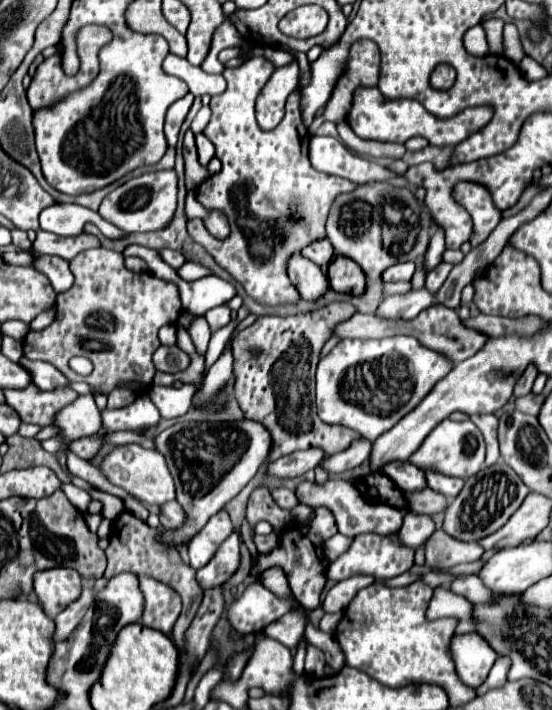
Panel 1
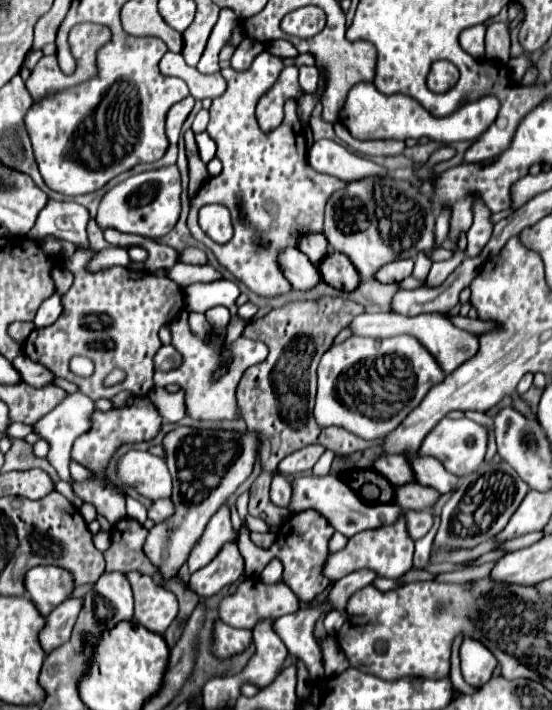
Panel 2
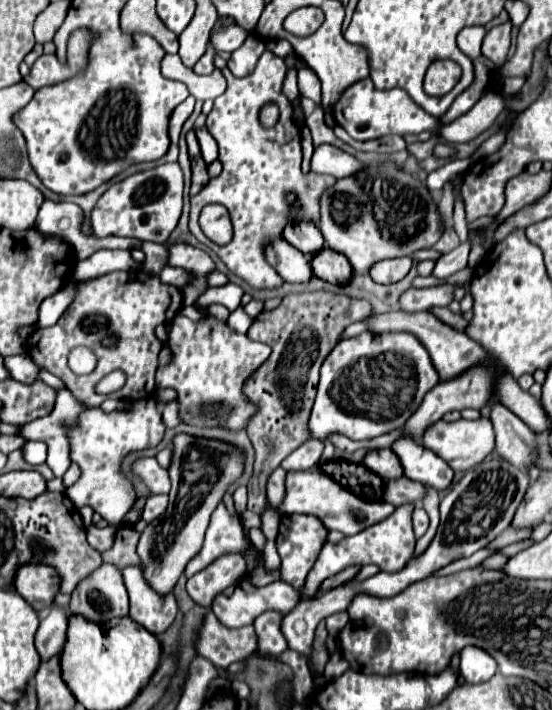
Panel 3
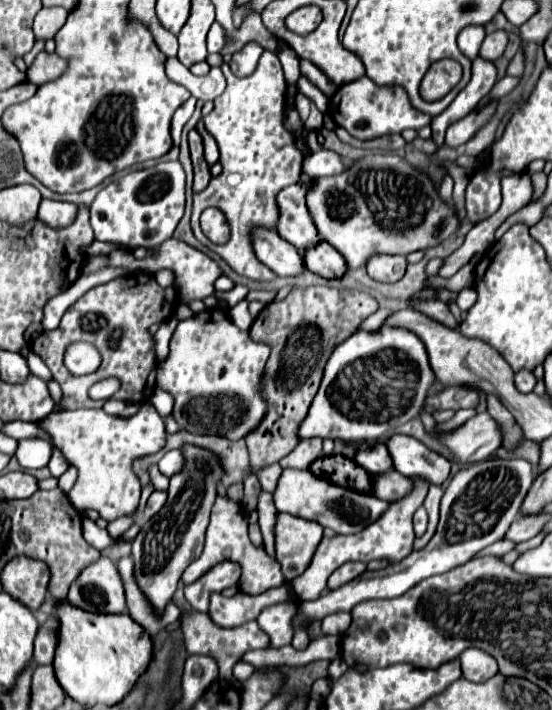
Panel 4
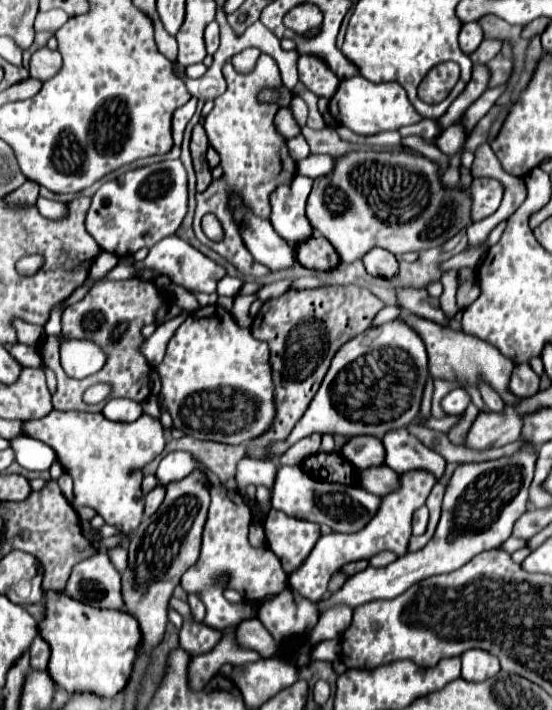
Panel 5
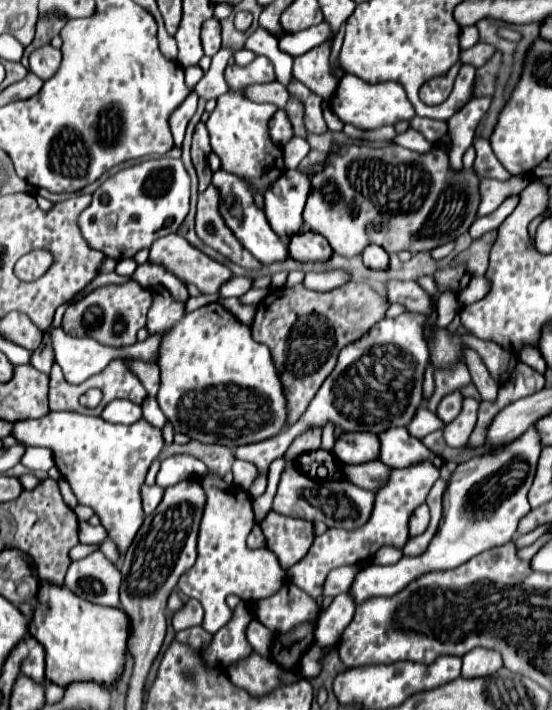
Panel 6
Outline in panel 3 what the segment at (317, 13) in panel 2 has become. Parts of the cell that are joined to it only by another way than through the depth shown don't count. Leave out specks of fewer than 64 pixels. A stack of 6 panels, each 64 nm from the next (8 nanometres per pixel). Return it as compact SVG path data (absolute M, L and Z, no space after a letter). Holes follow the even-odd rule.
M306 6L290 12L284 20L284 28L292 26L320 26L324 22L324 12L316 6Z

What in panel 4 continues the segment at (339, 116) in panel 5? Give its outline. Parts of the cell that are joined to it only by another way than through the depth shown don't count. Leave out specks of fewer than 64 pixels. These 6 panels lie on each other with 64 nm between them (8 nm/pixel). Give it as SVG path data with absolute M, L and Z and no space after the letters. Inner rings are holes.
M368 76L340 86L328 106L334 122L346 128L358 140L372 140L384 134L400 134L404 130L420 130L430 126L430 116L412 108L408 94L400 86L376 86Z

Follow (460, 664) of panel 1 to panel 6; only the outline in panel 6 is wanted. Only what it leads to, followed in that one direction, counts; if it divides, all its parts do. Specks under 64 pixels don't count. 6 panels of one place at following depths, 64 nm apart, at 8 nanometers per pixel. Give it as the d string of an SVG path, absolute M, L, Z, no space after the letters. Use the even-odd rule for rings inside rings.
M474 648L462 656L462 678L492 676L502 668L502 658L496 650Z

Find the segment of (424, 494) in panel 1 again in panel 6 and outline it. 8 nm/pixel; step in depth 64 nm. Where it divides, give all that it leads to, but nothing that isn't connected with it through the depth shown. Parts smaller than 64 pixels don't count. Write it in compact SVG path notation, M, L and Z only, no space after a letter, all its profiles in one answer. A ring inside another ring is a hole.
M372 460L366 464L352 464L352 466L342 464L342 468L344 468L344 476L348 476L346 478L348 482L372 492L384 486L390 476L390 468L386 464L380 464L380 460Z

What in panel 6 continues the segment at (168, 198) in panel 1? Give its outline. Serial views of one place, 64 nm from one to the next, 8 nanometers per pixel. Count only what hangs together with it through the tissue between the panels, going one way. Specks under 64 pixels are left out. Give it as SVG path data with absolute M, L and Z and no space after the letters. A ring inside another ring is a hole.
M156 158L156 160L146 160L136 166L130 166L126 170L120 170L118 174L110 176L94 194L92 194L92 204L80 214L78 224L88 240L88 244L106 256L114 260L124 260L132 258L138 250L150 248L154 240L172 234L178 230L182 220L188 214L188 202L190 202L190 178L188 172L182 164L182 160L174 158Z

